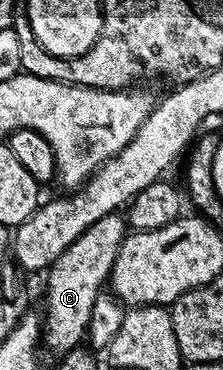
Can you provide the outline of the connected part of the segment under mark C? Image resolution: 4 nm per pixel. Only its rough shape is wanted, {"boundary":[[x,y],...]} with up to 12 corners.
{"boundary":[[110,212],[45,274],[45,348],[82,343],[124,235]]}

